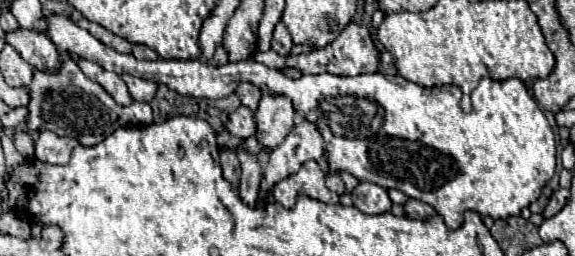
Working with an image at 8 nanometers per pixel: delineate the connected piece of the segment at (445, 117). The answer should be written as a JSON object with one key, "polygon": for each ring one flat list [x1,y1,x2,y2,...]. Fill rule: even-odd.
{"polygon":[[51,16,47,22,47,36,59,50,67,50,69,54,77,54,91,62,97,62,105,70,117,74,131,74,145,80,153,80,157,84,165,84,183,96,193,98,225,98,233,94,241,82,251,82,261,88,263,94,283,94,291,98,293,108,305,114,307,122,313,122,327,150,327,164,333,172,349,172,359,182,373,182,381,188,397,188,405,196,421,200,437,210,443,216,445,224,451,230,457,230,463,224,463,212,473,210,481,216,491,218,509,218,519,216,521,208,535,202,547,184,547,180,555,174,555,138,549,128,547,118,543,116,539,104,529,96,525,84,517,78,495,82,491,78,483,78,479,86,471,92,471,112,463,112,461,108,461,90,457,86,441,86,441,88,423,88,409,80,393,80,379,72,375,74,359,74,359,76,335,76,335,74,303,74,293,80,283,72,267,68,255,60,231,62,225,66,209,66,203,60,137,60,133,54,119,54,97,38,93,38,87,30,79,28,65,16]]}

